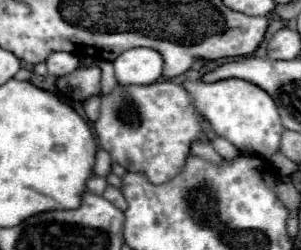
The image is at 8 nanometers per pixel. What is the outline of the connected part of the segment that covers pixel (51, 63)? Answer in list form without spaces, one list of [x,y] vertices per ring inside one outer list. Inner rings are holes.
[[[54,51],[46,59],[46,67],[48,67],[48,73],[54,77],[66,75],[66,73],[74,71],[74,55],[64,53],[64,51]]]

